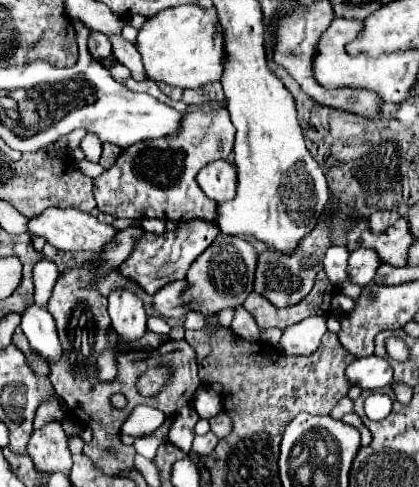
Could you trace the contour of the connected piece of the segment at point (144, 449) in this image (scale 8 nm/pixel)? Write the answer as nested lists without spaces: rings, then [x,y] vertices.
[[[165,420],[165,424],[163,424],[159,430],[155,430],[155,432],[151,432],[151,434],[147,434],[147,436],[135,440],[137,454],[141,454],[141,456],[153,460],[153,458],[155,458],[155,452],[157,452],[157,448],[159,448],[159,444],[161,444],[161,440],[167,438],[169,428],[171,428],[171,422]]]

